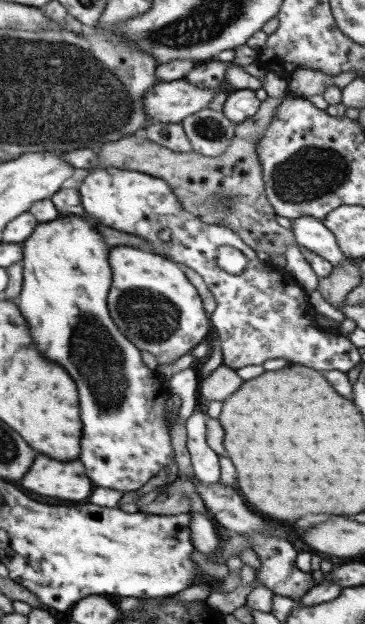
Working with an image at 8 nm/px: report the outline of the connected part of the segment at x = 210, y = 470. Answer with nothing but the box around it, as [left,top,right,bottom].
[185,414,218,484]

